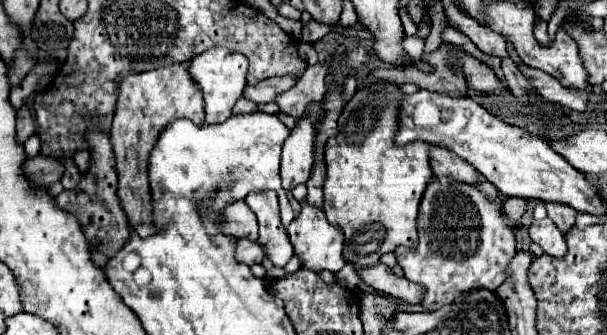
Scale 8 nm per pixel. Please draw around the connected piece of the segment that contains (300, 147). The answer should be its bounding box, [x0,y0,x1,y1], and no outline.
[281,104,323,190]

